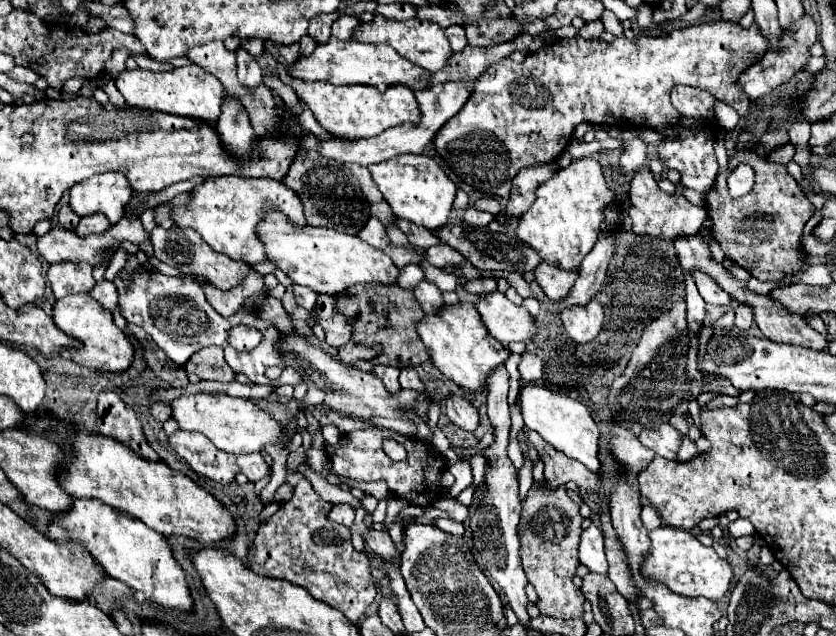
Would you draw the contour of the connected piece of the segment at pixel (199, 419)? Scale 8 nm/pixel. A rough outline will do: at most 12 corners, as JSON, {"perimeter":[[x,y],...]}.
{"perimeter":[[180,395],[172,417],[226,453],[278,445],[282,427],[250,399]]}

